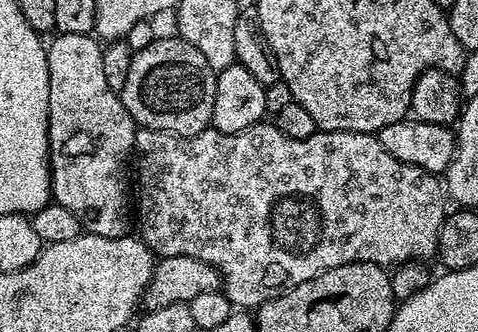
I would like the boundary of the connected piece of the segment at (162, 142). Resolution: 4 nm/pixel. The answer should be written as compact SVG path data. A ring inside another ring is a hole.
M264 120L241 132L226 134L214 128L203 130L191 138L180 138L178 134L167 134L164 130L136 129L133 153L134 165L139 165L139 200L137 196L137 234L151 253L159 258L169 256L193 256L193 260L205 260L221 275L221 289L235 308L258 308L269 300L281 296L289 288L305 280L313 280L329 268L337 268L350 262L368 262L384 268L396 268L406 262L434 259L439 248L441 224L448 216L449 202L445 197L445 186L436 175L425 172L413 164L389 156L381 148L378 137L361 132L319 130L305 140L293 140L285 136L274 124Z

